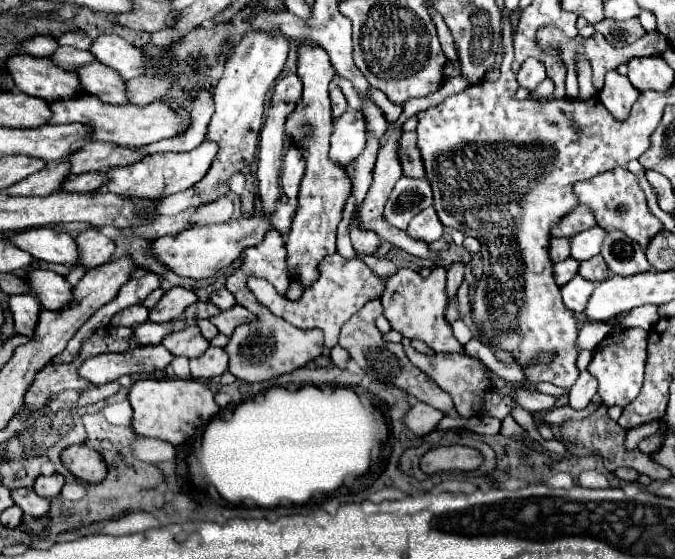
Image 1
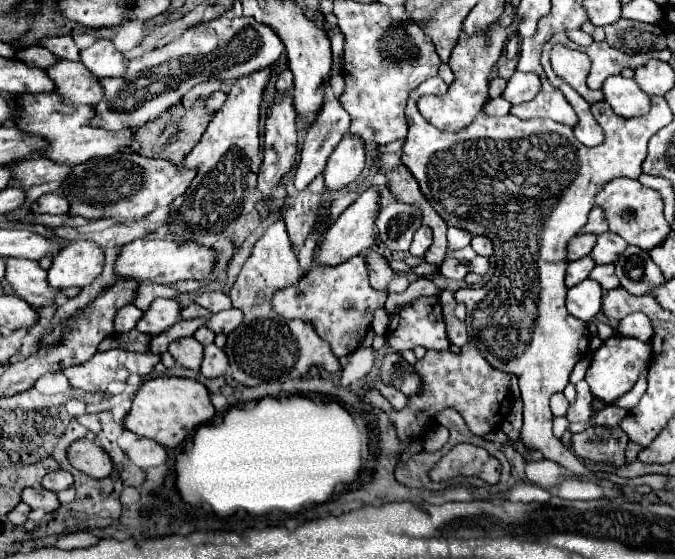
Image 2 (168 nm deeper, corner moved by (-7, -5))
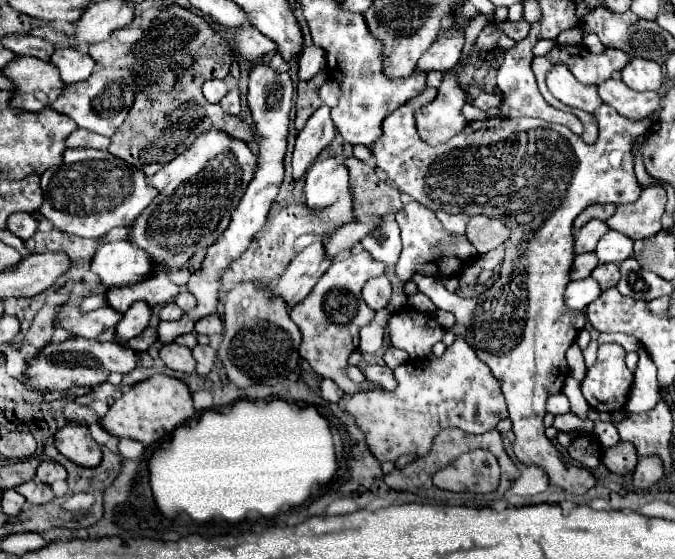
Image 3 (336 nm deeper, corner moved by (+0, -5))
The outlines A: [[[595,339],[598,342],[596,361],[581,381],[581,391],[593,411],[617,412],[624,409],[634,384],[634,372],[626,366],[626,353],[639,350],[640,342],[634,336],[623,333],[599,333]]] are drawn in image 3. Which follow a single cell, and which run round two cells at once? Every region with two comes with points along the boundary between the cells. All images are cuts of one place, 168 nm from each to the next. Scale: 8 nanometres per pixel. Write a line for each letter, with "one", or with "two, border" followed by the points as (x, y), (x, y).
A: two, border (598, 345), (607, 342), (617, 343), (626, 352)

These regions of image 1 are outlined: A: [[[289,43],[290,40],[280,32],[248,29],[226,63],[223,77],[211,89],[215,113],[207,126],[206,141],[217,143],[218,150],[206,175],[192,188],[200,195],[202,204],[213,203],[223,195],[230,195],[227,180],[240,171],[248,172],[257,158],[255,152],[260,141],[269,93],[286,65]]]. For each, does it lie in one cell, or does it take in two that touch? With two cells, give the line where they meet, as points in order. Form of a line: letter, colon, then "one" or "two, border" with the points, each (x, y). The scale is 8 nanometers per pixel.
A: one

